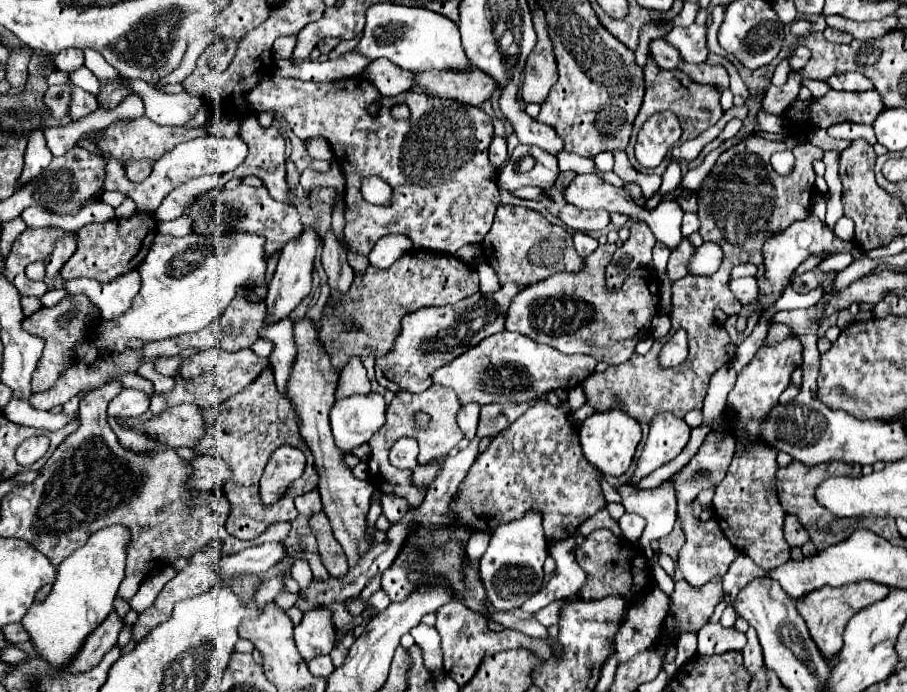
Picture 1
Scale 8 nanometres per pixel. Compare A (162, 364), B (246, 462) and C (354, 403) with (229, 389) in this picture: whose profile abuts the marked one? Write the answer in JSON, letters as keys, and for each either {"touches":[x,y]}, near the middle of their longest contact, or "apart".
{"A":{"touches":[184,362]},"B":{"touches":[247,385]},"C":"apart"}

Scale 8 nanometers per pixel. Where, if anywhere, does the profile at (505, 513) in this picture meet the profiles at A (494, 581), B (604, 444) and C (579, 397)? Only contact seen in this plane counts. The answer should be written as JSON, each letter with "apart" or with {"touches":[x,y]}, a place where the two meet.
{"A":{"touches":[522,516]},"B":{"touches":[584,454]},"C":{"touches":[568,405]}}

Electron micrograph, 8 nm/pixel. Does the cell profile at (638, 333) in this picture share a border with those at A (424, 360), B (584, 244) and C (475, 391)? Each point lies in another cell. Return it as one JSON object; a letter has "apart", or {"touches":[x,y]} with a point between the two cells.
{"A":{"touches":[507,307]},"B":{"touches":[592,252]},"C":{"touches":[551,346]}}

